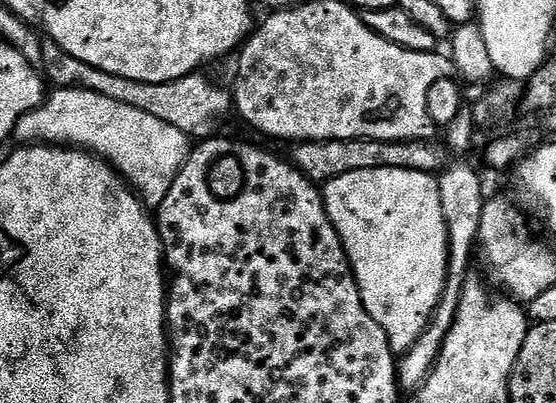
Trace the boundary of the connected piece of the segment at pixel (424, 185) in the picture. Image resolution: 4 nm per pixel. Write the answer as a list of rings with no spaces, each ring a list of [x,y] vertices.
[[[377,169],[352,171],[325,182],[324,200],[330,222],[342,240],[350,260],[364,307],[388,335],[395,354],[401,355],[420,339],[431,315],[436,311],[446,282],[448,267],[448,235],[444,211],[440,207],[440,187],[437,176],[420,171]]]

